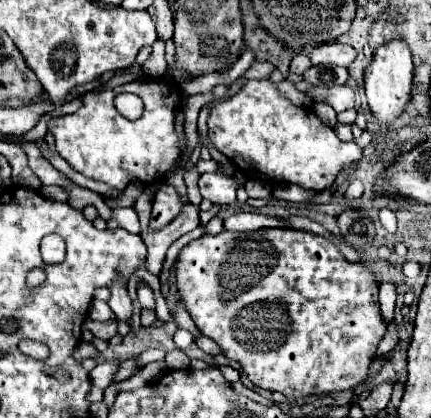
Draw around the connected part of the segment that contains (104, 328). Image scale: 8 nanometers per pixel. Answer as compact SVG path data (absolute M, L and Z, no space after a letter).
M87 320L85 326L87 326L97 338L111 340L113 336L117 336L117 322L115 322L115 320L107 320L107 322L93 322L93 320Z

